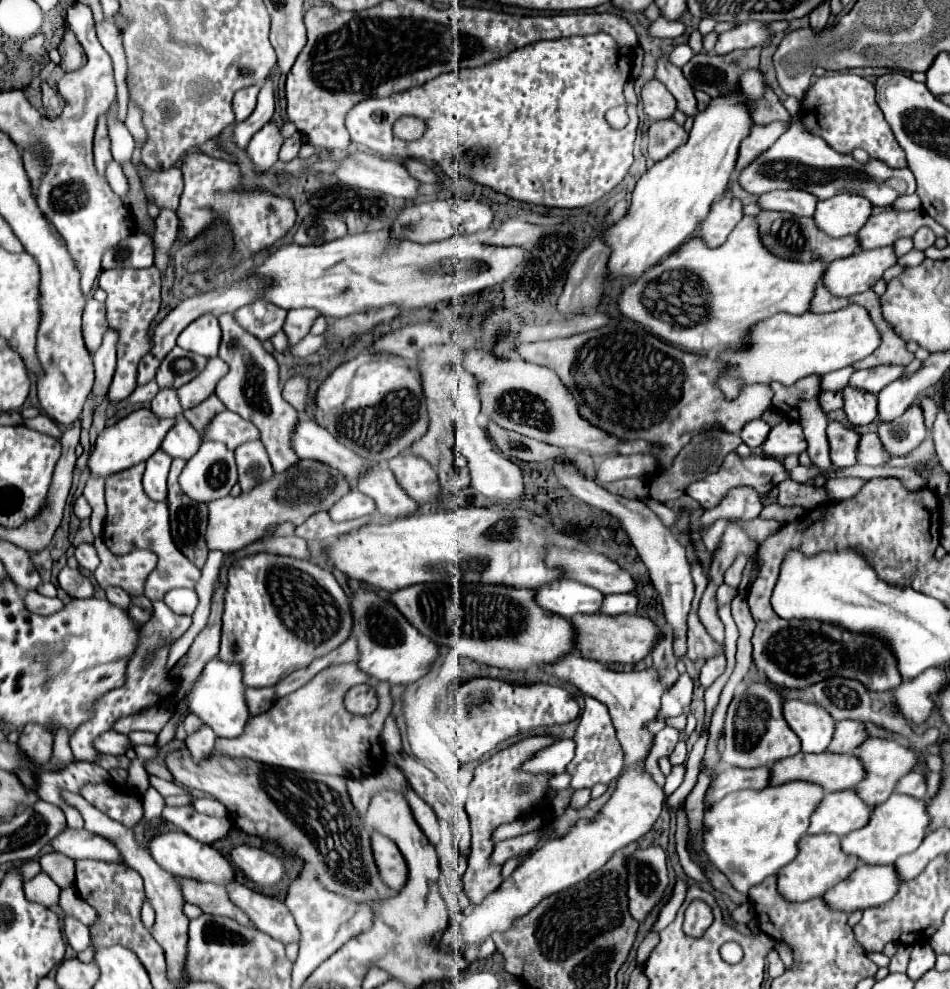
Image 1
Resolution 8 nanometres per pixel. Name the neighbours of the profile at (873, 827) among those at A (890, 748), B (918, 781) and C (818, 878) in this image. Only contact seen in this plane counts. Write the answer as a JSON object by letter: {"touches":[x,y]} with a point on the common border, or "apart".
{"A":{"touches":[884,800]},"B":{"touches":[909,795]},"C":{"touches":[845,853]}}

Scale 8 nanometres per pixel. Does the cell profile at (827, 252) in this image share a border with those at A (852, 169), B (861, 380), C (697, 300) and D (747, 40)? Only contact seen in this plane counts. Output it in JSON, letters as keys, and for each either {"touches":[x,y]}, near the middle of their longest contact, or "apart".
{"A":"apart","B":"apart","C":{"touches":[777,255]},"D":"apart"}

